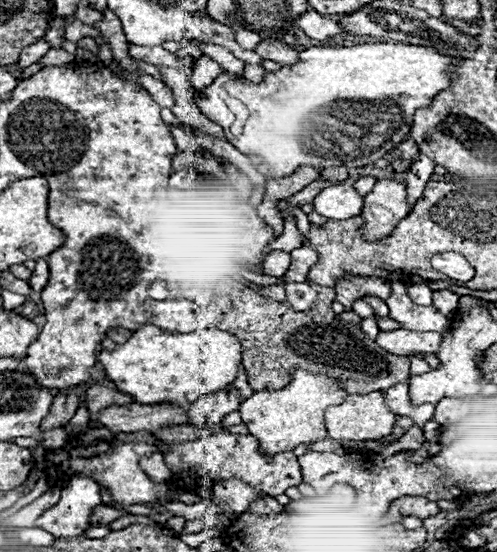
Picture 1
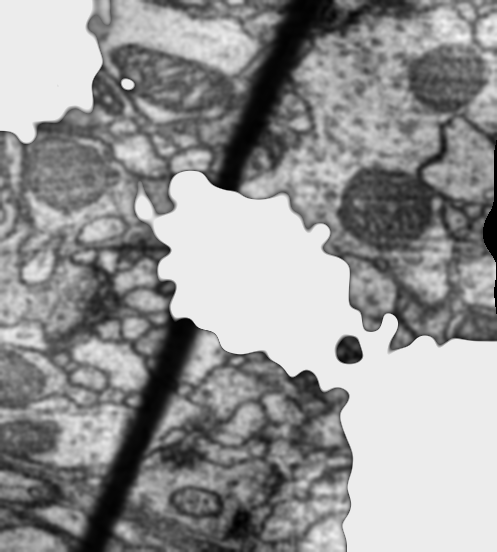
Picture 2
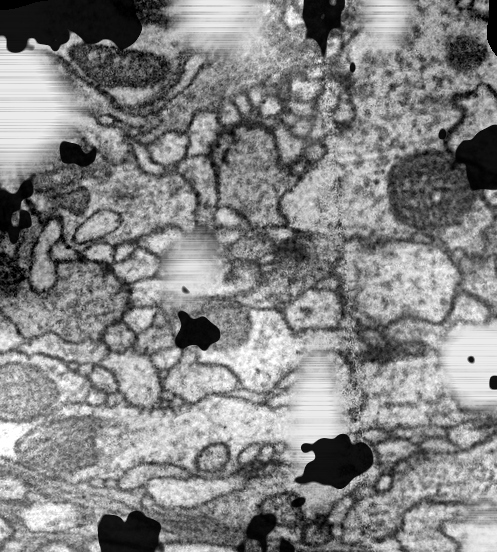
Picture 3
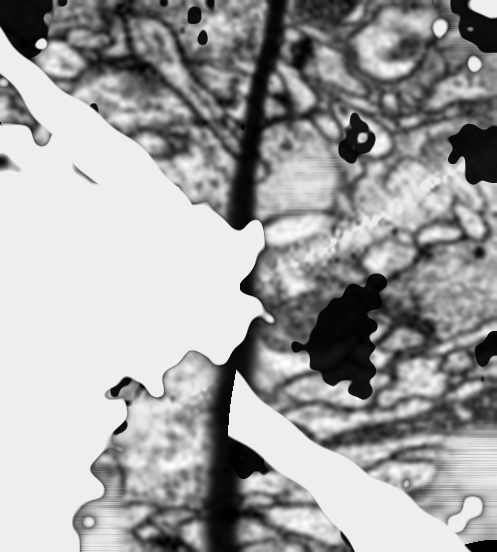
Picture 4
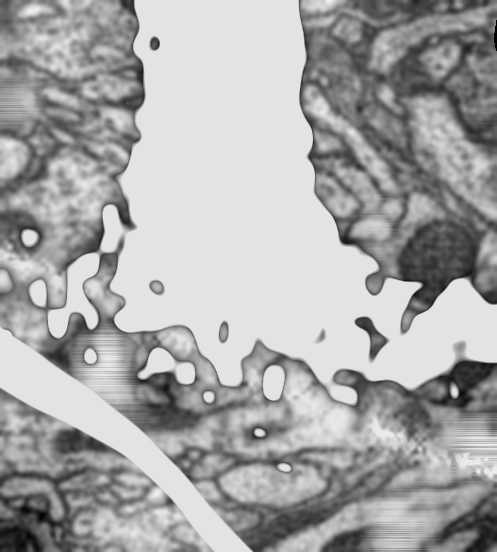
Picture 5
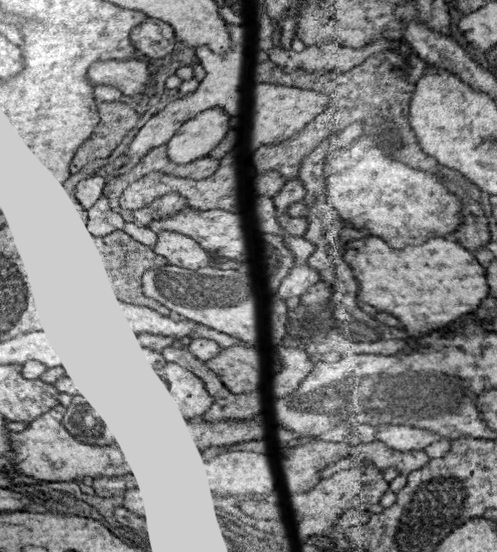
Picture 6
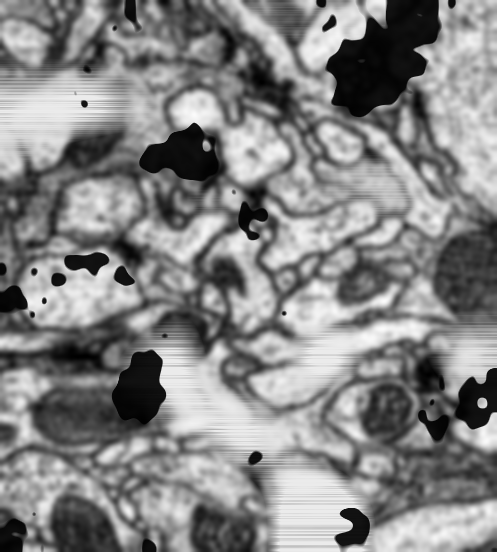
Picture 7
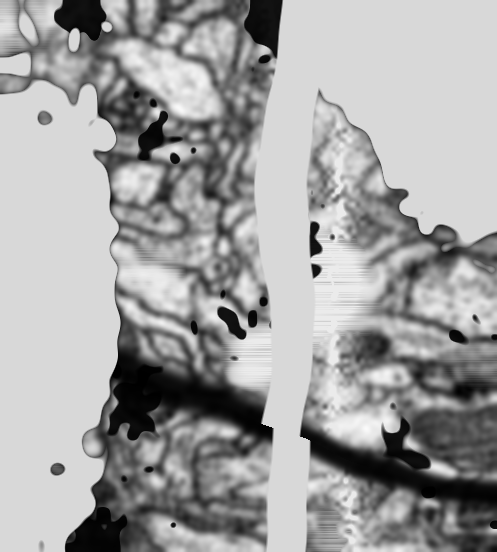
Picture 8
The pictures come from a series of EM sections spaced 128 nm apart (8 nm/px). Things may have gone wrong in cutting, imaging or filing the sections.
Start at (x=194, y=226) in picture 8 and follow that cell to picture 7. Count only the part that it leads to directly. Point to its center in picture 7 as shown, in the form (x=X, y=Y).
(x=296, y=189)

